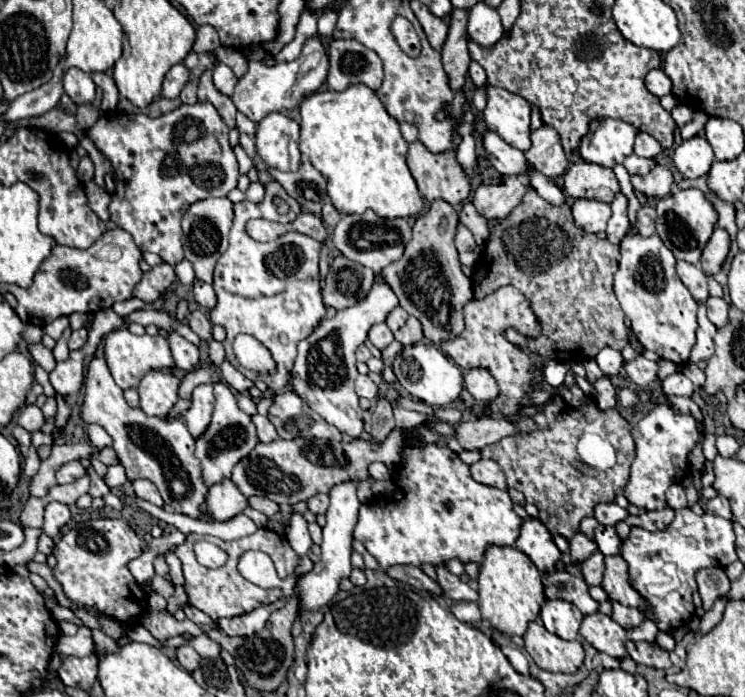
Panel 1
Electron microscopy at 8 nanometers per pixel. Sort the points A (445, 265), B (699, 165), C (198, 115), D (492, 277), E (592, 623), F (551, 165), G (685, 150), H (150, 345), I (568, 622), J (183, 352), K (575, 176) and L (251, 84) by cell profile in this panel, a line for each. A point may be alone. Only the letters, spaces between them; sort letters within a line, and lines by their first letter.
A
B G
C
D
E
F
H
I
J
K
L

